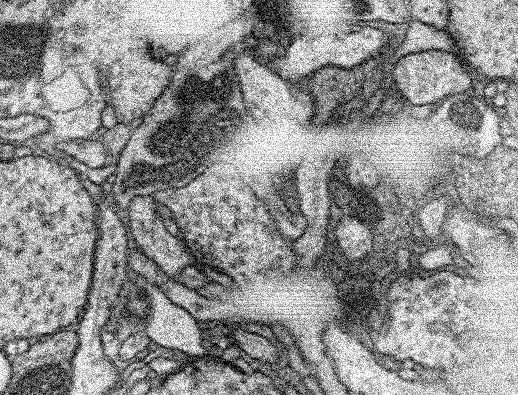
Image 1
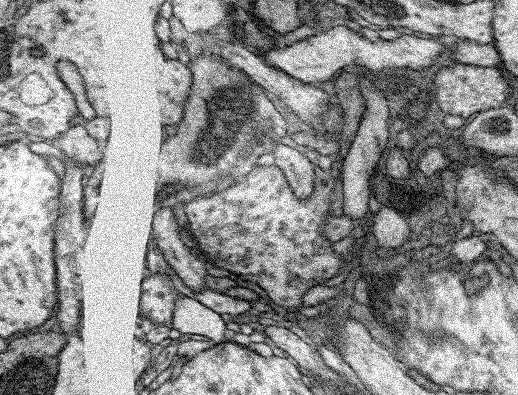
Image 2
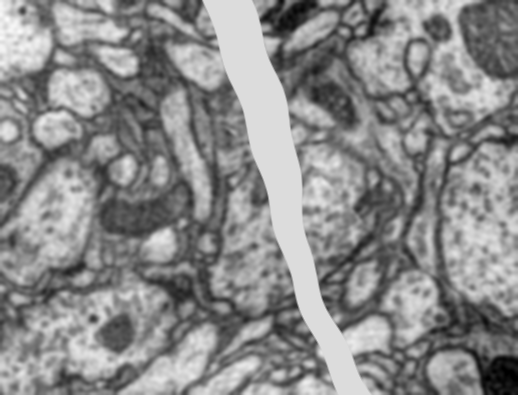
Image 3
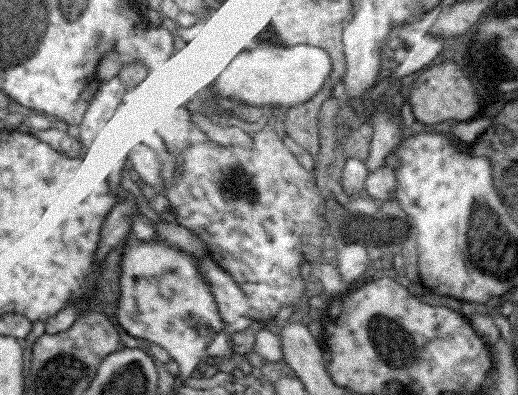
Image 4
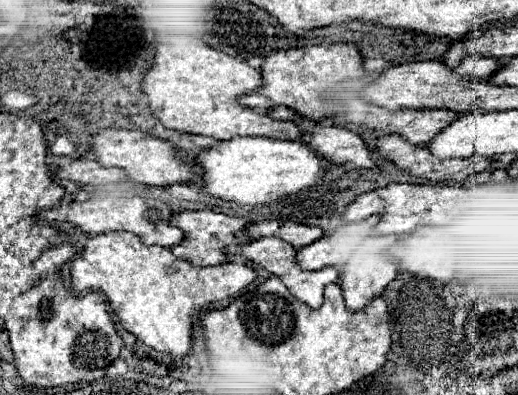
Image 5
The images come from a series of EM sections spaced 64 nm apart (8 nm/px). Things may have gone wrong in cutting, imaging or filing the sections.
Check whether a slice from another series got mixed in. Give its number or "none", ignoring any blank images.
5

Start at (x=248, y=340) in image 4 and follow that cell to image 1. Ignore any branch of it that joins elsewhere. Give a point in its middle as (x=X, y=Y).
(x=213, y=291)

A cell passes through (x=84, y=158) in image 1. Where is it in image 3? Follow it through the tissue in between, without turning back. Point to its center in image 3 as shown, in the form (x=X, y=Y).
(x=416, y=140)

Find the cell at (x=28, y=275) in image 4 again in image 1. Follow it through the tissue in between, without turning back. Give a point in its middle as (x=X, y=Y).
(x=7, y=253)

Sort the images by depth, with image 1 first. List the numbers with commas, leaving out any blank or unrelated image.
1, 2, 3, 4

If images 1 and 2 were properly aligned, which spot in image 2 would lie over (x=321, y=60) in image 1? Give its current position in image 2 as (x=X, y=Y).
(x=344, y=59)

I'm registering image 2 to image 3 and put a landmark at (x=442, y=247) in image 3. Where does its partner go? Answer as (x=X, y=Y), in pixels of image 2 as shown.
(x=50, y=265)

